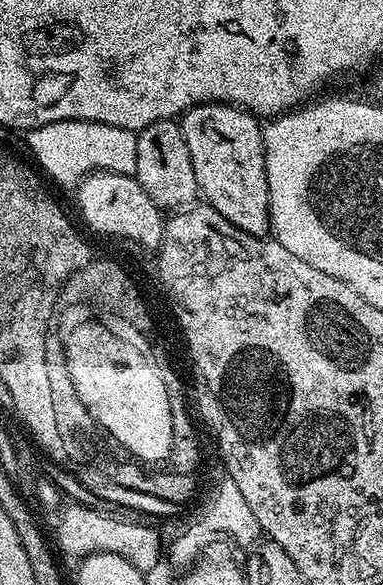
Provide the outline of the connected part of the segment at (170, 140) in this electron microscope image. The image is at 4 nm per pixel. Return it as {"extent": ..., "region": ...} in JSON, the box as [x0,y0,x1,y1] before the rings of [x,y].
{"extent":[135,119,198,209],"region":[[[157,119],[155,125],[147,125],[142,131],[136,132],[138,143],[138,165],[135,174],[139,186],[162,209],[184,209],[198,198],[197,182],[195,181],[195,165],[191,165],[191,153],[187,153],[187,141],[181,131],[177,119]]]}

